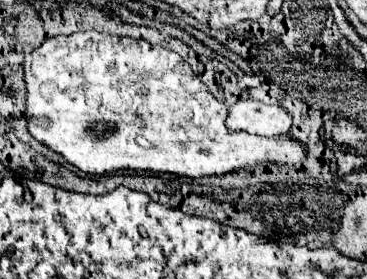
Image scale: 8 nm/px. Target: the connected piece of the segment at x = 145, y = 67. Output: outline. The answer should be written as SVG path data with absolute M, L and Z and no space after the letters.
M97 31L51 37L33 53L25 55L23 71L27 91L25 119L29 133L35 141L59 153L71 165L89 175L141 169L183 177L209 177L225 175L263 161L277 165L297 163L305 155L303 145L291 141L287 135L257 137L243 131L227 131L227 107L207 91L189 63L175 51L149 45L141 39L115 37Z

